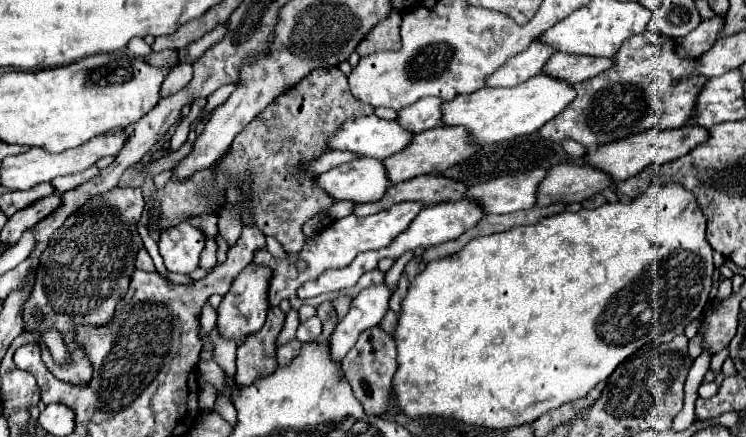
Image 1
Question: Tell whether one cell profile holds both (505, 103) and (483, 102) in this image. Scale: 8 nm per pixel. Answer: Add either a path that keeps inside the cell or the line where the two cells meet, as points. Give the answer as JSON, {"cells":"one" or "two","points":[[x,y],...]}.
{"cells":"one","points":[[504,104]]}

